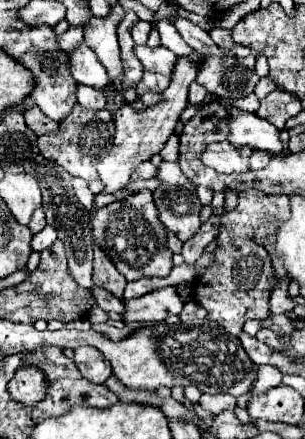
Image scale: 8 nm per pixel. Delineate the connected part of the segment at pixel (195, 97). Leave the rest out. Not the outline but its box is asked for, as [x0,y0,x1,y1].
[189,82,207,106]

